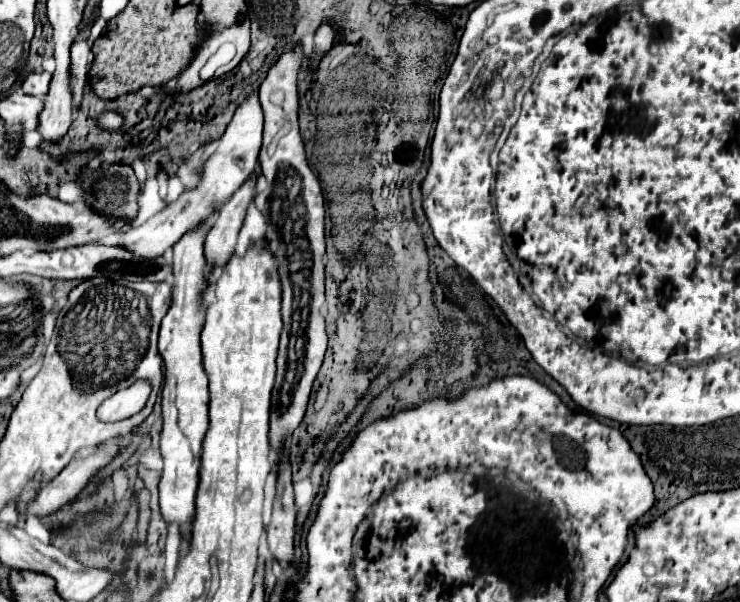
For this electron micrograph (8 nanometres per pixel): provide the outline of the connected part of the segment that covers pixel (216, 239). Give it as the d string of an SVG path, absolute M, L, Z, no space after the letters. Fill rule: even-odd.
M253 173L233 193L233 197L223 205L223 209L219 209L219 217L207 233L205 253L209 253L207 259L213 265L213 271L221 269L221 265L225 265L235 251L235 243L243 227L247 209L255 197L255 185L257 185L257 175Z

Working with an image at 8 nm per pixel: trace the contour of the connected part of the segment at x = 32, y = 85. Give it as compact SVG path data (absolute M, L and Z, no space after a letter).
M47 71L31 73L31 75L25 77L21 89L23 89L27 95L45 97L45 95L47 95L47 89L49 89L49 83L51 83L51 73L47 73Z

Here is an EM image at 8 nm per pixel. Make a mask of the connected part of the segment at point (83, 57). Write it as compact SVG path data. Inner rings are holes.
M81 29L79 37L75 39L75 49L71 49L71 69L75 69L75 75L71 75L73 109L79 107L81 95L83 95L83 85L87 81L87 57L91 51L91 45L87 43L87 39L89 39L89 29Z

